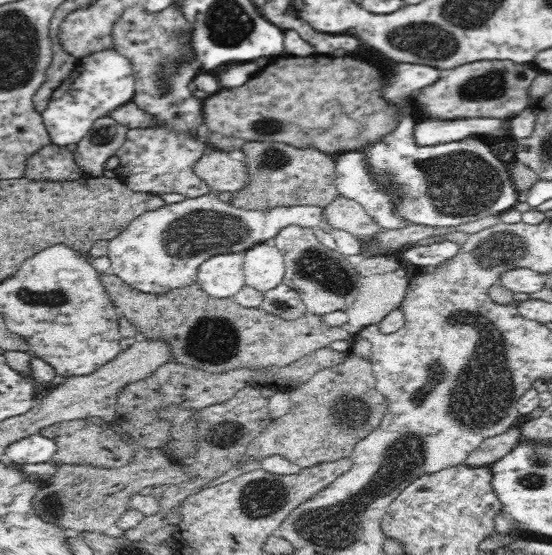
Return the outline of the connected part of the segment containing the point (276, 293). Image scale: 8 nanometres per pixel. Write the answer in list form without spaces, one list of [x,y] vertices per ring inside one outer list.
[[[278,284],[263,293],[264,297],[259,308],[278,318],[291,320],[309,313],[299,293],[286,284]]]

